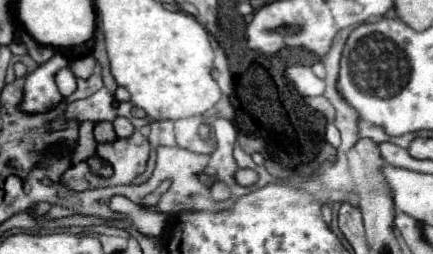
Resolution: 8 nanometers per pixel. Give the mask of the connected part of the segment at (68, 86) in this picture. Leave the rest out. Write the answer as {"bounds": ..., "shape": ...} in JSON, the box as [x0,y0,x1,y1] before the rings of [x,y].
{"bounds":[56,68,76,98],"shape":[[[62,68],[62,70],[58,70],[58,74],[56,74],[56,86],[58,86],[58,90],[60,90],[60,94],[66,98],[66,96],[70,96],[74,90],[76,90],[76,76],[72,74],[72,70],[70,68]]]}

